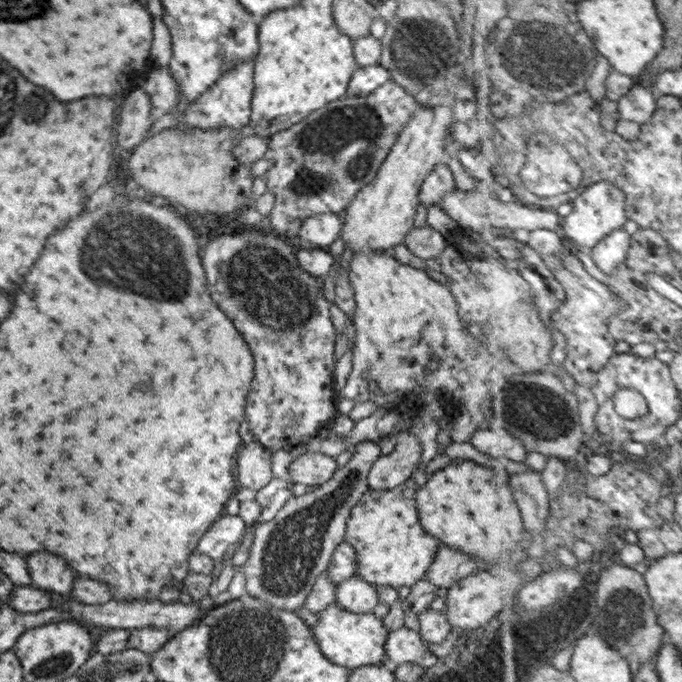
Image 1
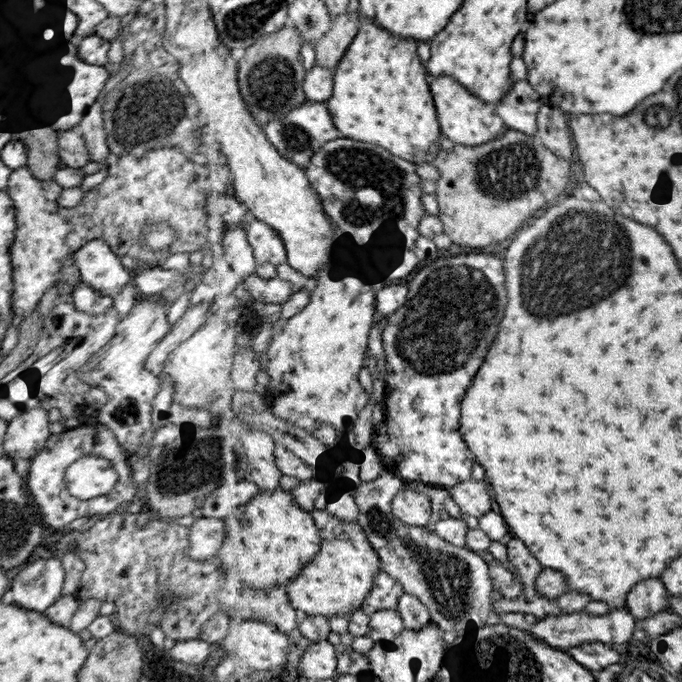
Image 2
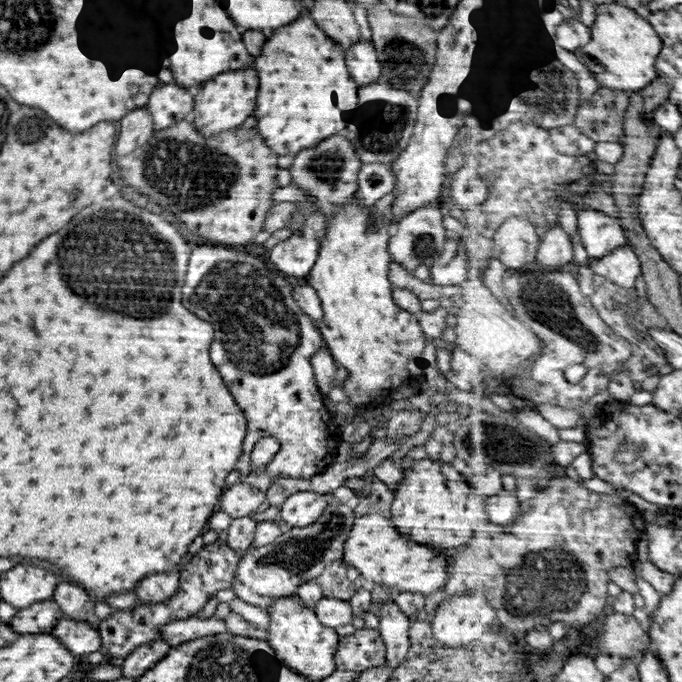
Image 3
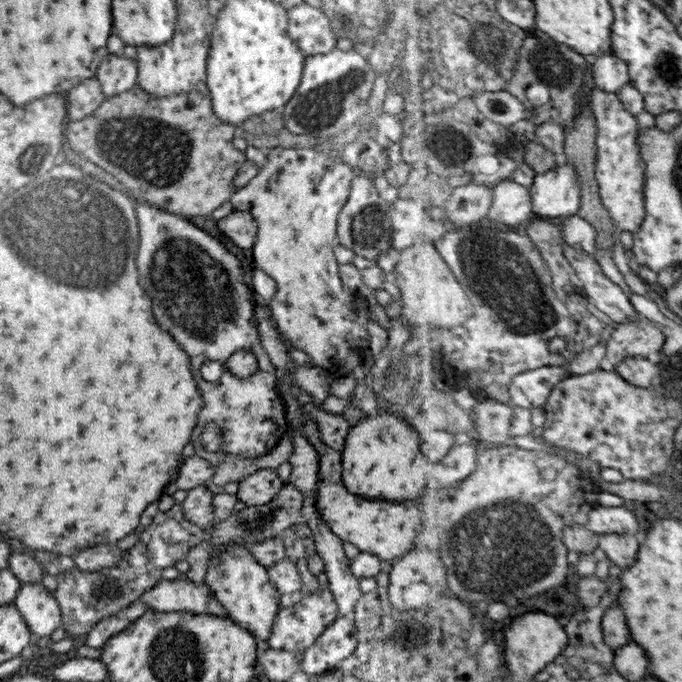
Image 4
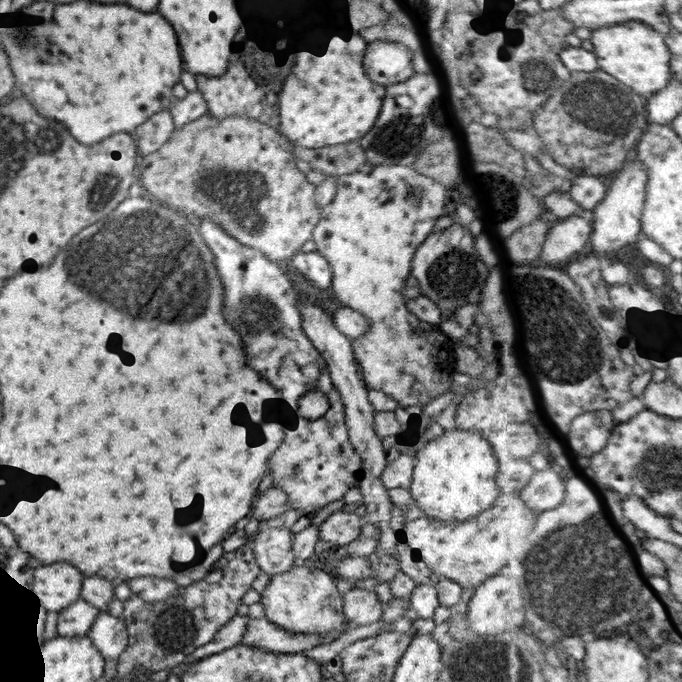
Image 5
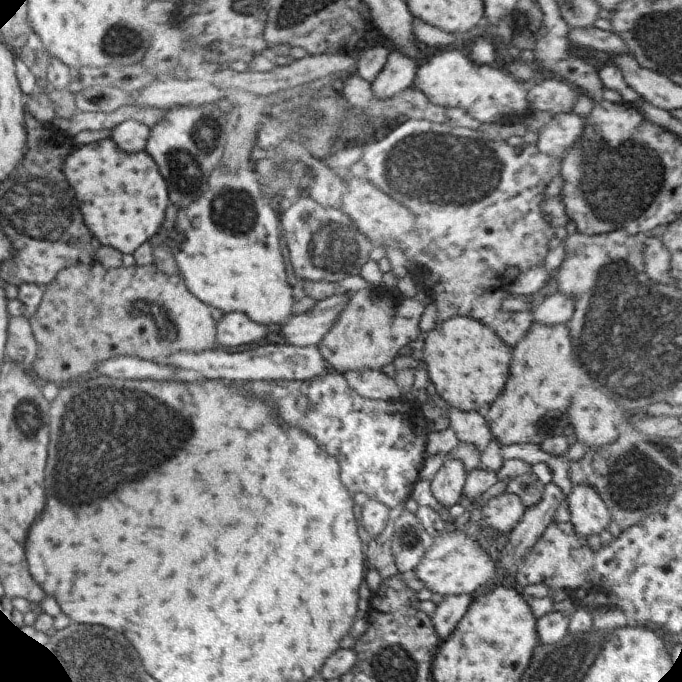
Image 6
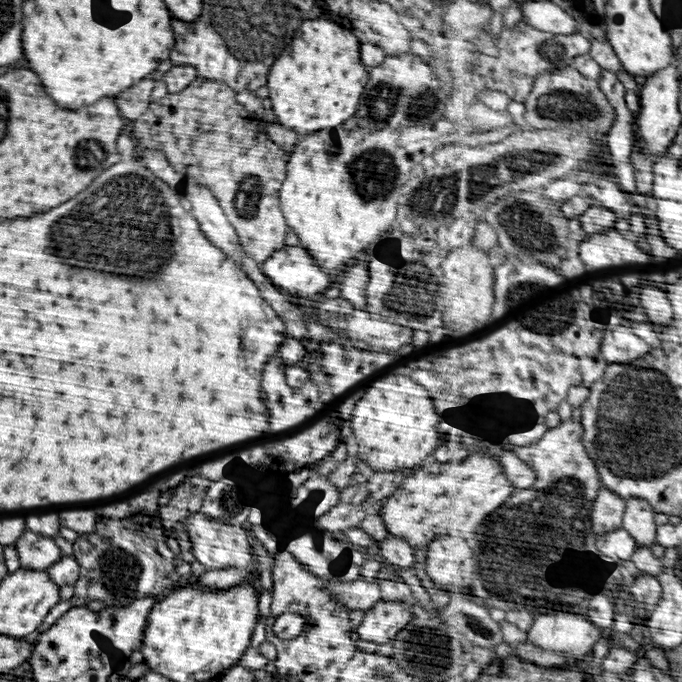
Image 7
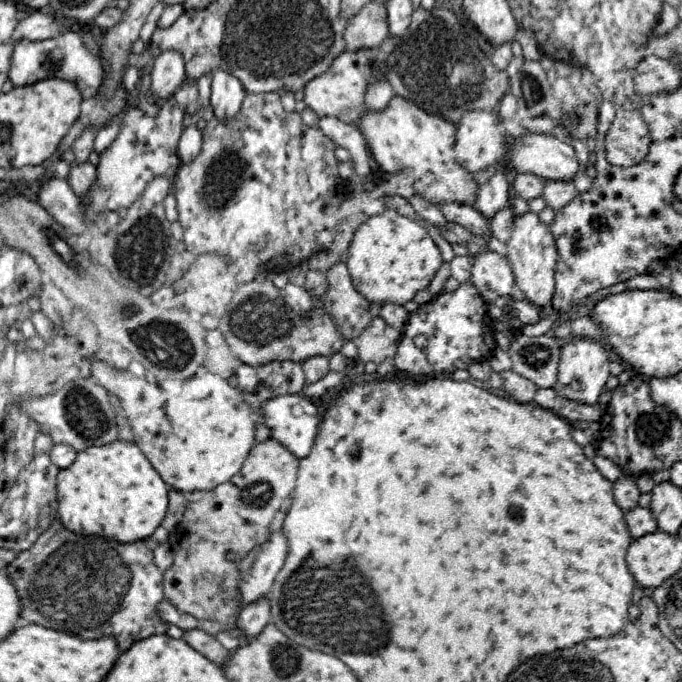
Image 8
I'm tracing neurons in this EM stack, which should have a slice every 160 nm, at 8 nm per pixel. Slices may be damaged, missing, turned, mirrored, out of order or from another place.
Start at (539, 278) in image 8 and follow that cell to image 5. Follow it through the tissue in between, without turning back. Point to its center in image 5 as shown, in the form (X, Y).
(361, 606)

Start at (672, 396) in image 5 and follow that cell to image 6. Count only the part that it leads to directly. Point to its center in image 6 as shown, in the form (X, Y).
(558, 135)

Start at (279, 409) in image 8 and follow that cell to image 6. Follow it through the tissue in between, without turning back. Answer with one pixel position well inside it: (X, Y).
(234, 330)

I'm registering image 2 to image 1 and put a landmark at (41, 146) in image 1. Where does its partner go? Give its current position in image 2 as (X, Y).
(656, 157)

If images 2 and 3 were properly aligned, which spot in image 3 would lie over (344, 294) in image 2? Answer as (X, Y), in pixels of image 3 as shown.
(349, 288)

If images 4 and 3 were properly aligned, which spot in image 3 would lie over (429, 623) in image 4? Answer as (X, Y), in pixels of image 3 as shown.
(475, 652)

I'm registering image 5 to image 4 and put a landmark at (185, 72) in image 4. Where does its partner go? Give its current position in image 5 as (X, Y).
(252, 112)

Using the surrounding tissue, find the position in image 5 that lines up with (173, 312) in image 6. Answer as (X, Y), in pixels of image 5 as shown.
(286, 215)

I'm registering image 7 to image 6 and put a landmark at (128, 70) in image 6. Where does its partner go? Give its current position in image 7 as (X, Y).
(411, 9)

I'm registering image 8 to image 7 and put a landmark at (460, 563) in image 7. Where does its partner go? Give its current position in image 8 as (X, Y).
(486, 131)

